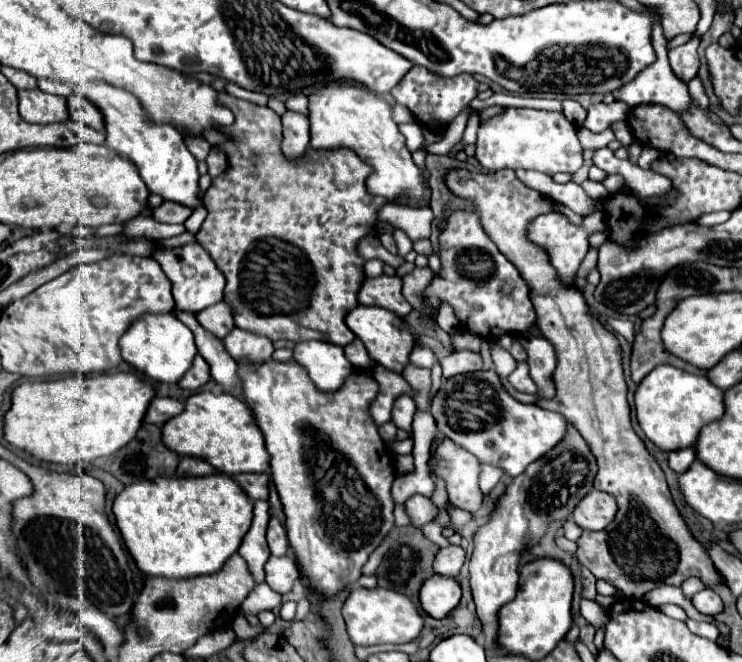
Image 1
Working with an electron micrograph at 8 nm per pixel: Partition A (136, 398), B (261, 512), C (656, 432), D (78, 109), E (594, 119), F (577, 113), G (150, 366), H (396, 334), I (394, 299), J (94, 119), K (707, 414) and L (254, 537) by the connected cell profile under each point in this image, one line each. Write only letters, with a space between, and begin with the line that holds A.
A
B L
C K
D J
E
F
G
H
I

